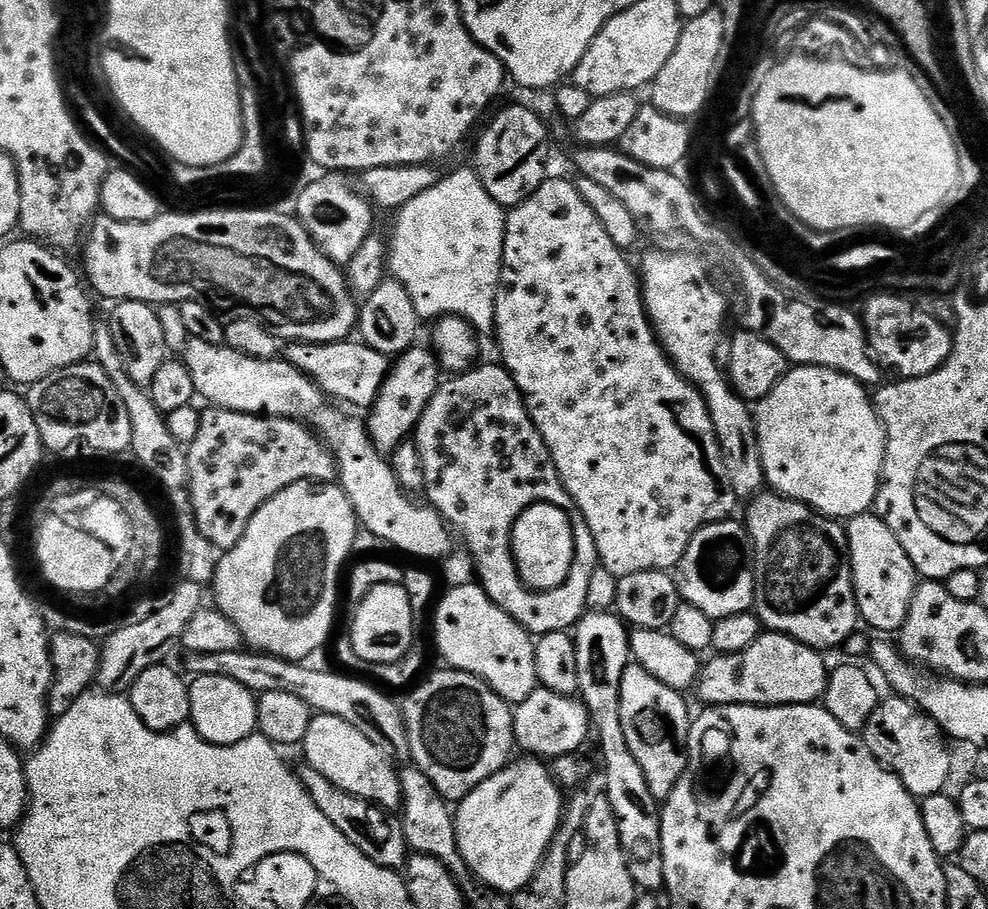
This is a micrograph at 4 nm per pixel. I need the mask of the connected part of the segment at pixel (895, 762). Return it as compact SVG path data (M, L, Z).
M903 697L881 699L862 733L864 745L885 767L891 769L909 793L917 798L939 795L951 770L951 749L936 723Z

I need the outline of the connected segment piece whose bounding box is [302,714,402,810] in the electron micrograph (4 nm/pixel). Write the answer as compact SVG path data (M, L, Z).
M313 715L310 722L310 730L306 730L306 738L302 745L303 759L322 778L330 778L334 786L354 794L358 798L366 798L372 804L380 808L396 810L402 804L402 792L400 790L400 777L393 761L362 734L350 722L346 722L337 716Z

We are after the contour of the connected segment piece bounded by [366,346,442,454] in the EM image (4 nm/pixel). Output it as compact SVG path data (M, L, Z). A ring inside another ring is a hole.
M413 346L395 357L384 385L367 413L368 436L381 454L391 454L402 441L415 433L416 423L422 418L430 398L442 383L442 369L435 355L427 347L420 347Z

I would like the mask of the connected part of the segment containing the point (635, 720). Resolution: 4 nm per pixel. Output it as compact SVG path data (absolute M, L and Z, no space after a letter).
M629 663L622 674L620 687L622 734L626 734L626 746L630 746L634 762L642 766L642 774L646 774L650 794L654 794L658 802L667 800L684 776L686 756L682 751L682 745L690 727L688 704L684 699L681 693L662 686L662 682L654 678L654 674L642 670L638 663Z

